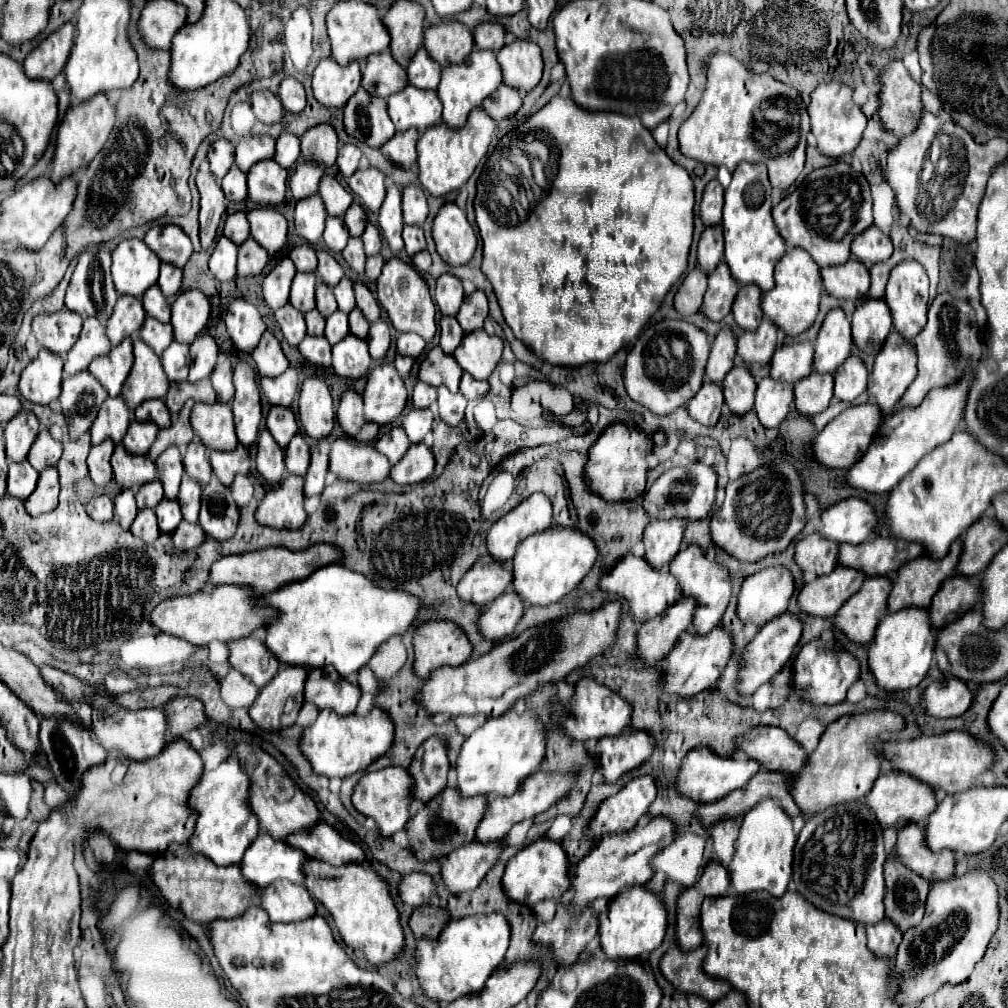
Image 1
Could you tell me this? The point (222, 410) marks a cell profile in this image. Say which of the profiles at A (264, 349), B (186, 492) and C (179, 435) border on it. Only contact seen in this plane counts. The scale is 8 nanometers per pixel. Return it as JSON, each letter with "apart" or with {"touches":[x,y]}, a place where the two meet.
{"A":"apart","B":"apart","C":{"touches":[189,421]}}

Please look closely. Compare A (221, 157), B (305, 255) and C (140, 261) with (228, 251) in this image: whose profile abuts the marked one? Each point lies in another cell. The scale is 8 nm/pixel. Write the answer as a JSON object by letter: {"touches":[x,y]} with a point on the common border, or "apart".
{"A":"apart","B":"apart","C":"apart"}

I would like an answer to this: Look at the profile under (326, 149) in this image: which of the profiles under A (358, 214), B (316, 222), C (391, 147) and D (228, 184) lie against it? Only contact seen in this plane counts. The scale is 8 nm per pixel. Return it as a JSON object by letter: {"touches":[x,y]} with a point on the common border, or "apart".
{"A":"apart","B":"apart","C":"apart","D":"apart"}

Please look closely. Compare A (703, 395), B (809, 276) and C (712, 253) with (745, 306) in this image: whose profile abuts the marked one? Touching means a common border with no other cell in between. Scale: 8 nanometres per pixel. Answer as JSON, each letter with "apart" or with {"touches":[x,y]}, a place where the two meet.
{"A":"apart","B":{"touches":[760,306]},"C":"apart"}

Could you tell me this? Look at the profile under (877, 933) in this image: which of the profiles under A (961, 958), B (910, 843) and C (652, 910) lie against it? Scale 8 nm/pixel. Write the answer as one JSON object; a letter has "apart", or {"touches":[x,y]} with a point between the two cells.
{"A":{"touches":[898,946]},"B":"apart","C":"apart"}

